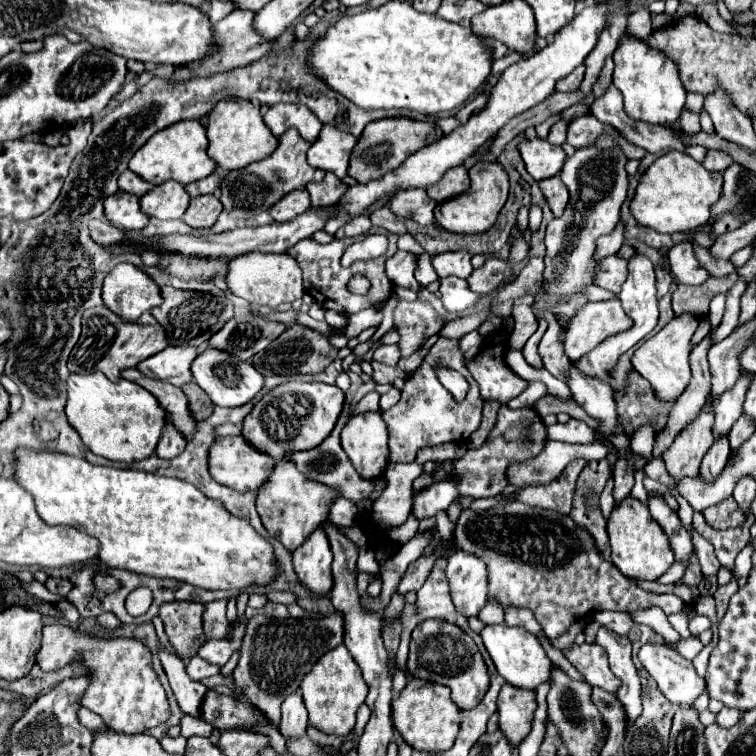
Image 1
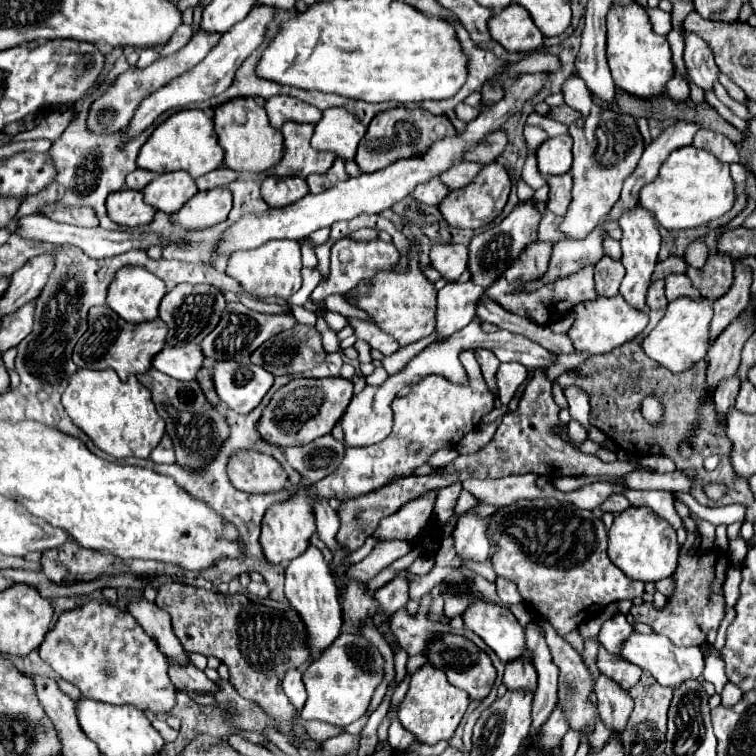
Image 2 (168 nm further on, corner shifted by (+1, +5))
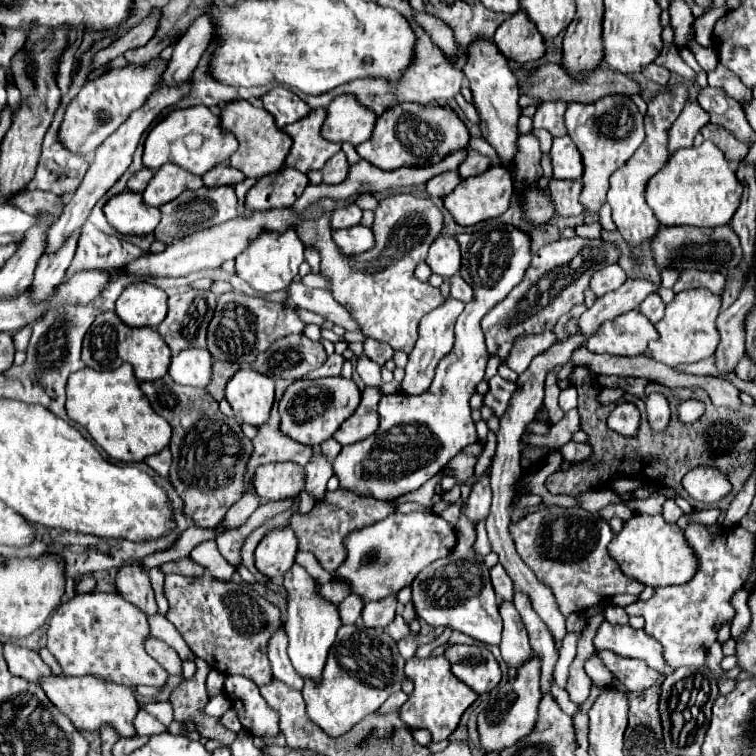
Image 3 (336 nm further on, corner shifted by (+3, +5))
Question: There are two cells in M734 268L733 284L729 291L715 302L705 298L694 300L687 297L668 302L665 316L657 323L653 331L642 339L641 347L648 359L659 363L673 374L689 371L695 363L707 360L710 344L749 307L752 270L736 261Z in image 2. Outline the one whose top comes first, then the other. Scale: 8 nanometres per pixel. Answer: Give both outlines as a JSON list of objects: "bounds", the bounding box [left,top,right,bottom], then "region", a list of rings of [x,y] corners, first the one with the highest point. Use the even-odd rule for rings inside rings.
[{"bounds":[708,261,752,344],"region":[[[736,261],[734,268],[734,281],[729,291],[712,302],[714,313],[710,321],[708,344],[712,344],[749,307],[752,270]]]},{"bounds":[641,297,714,374],"region":[[[683,297],[668,302],[665,309],[665,316],[653,331],[642,339],[641,347],[648,359],[659,363],[673,374],[683,373],[694,367],[695,363],[707,360],[708,349],[710,349],[709,327],[714,313],[712,302],[705,298],[694,300]]]}]

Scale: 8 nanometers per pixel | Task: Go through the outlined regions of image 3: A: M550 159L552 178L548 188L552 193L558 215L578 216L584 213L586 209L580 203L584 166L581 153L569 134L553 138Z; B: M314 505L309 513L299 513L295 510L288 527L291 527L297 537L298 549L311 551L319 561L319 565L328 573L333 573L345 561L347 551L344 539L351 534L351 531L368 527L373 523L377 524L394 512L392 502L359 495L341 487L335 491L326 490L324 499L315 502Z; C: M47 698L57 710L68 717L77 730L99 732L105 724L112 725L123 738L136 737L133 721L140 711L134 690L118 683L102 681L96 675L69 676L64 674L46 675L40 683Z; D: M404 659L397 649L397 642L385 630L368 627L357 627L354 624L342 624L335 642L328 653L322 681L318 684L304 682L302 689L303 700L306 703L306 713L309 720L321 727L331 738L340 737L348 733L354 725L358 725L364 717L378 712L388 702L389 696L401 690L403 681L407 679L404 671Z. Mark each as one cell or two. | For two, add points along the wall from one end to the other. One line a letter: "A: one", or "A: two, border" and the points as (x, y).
A: two, border (551, 178), (566, 179), (581, 180)
B: one
C: one
D: one

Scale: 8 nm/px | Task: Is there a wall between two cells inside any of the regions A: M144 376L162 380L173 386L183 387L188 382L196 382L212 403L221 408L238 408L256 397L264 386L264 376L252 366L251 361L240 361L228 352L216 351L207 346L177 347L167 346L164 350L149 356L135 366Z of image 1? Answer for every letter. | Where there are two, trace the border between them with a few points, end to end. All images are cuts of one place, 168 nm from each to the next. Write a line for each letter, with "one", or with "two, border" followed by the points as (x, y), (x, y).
A: two, border (204, 346), (191, 363), (190, 371), (193, 380)

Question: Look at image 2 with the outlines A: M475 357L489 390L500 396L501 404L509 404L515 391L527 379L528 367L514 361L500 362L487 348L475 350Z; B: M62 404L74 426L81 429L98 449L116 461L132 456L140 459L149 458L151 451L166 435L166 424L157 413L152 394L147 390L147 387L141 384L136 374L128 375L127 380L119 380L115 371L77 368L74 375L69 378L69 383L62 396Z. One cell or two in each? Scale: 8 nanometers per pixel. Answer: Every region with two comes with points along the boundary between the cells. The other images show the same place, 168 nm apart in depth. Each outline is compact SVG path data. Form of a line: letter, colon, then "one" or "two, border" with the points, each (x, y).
A: two, border (500, 362), (495, 374), (497, 394)
B: one

